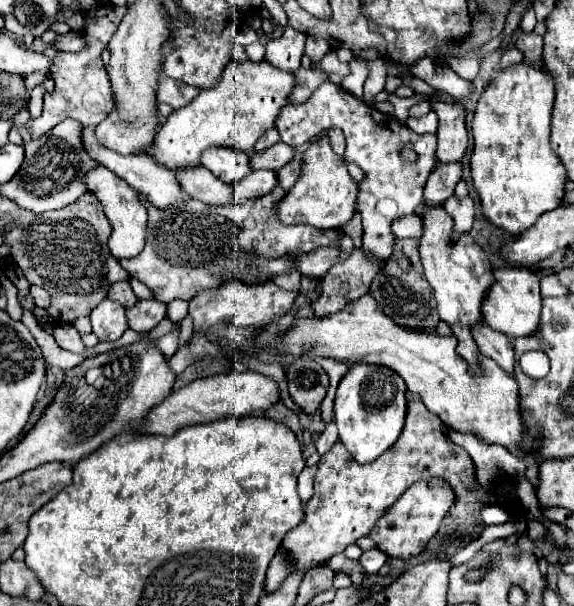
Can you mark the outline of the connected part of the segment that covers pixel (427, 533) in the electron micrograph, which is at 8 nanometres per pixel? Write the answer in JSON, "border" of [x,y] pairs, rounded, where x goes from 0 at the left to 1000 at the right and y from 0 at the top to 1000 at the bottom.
{"border":[[[753,789],[749,795],[732,792],[732,795],[718,799],[704,812],[704,818],[697,818],[697,825],[690,825],[690,832],[683,832],[683,838],[676,838],[676,848],[669,848],[652,865],[652,871],[641,884],[679,921],[707,924],[707,921],[728,917],[732,911],[739,911],[746,891],[767,875],[767,865],[770,865],[777,845],[784,842],[784,835],[791,832],[791,825],[794,825],[794,815],[777,792],[763,792],[763,789]]]}

